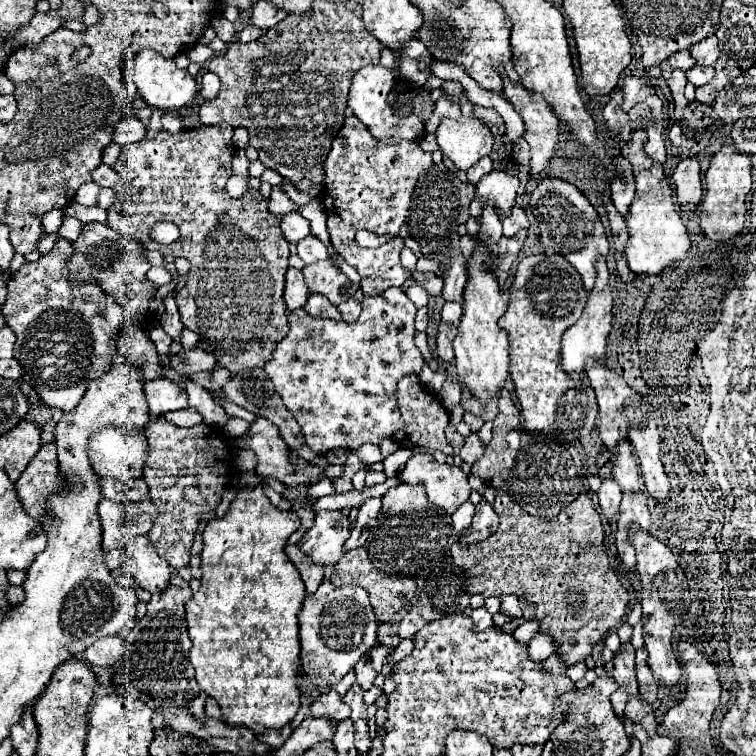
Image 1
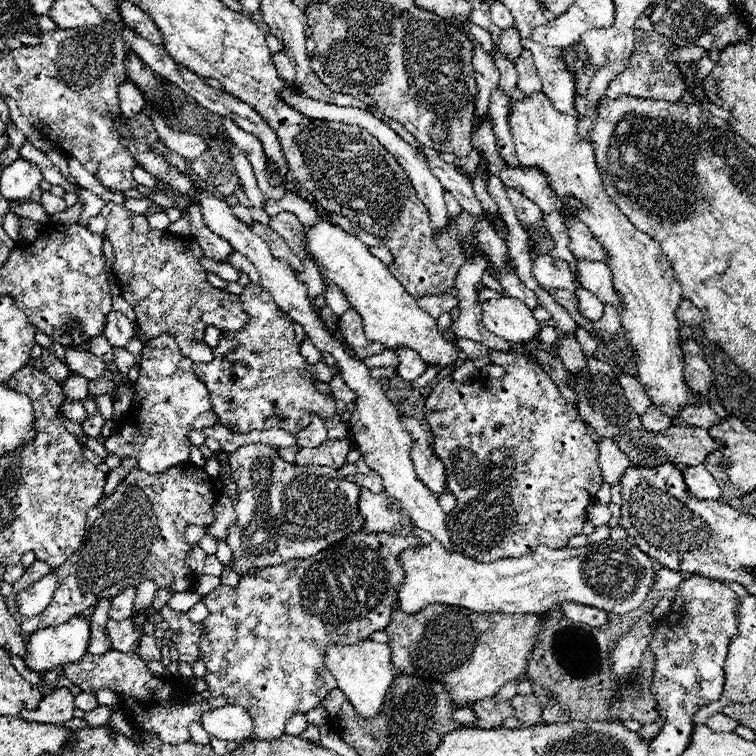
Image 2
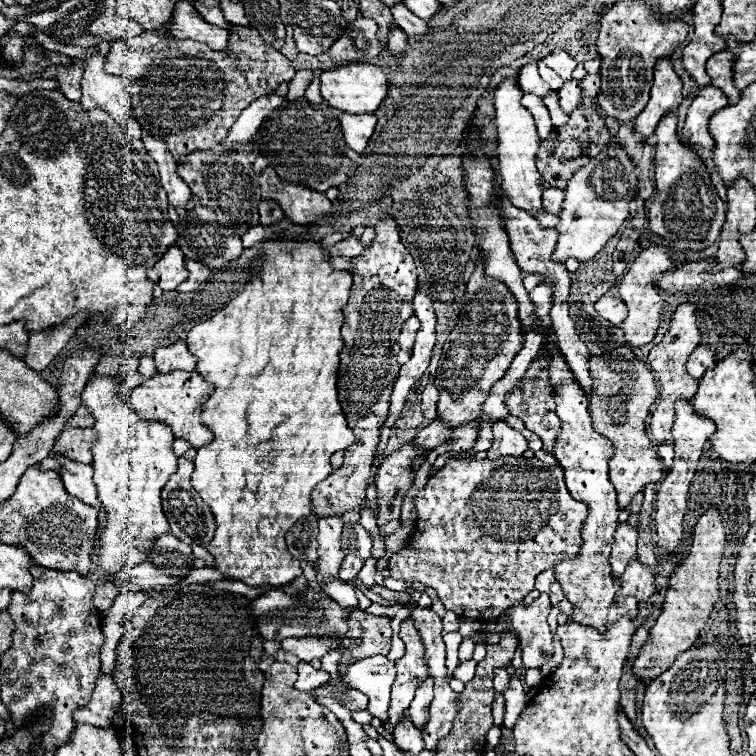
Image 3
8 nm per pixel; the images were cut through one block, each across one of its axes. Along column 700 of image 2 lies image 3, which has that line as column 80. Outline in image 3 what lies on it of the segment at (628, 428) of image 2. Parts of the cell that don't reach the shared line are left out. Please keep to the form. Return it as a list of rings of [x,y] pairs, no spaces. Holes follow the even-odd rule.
[[[64,428],[54,444],[54,452],[80,464],[92,464],[92,442],[96,432],[92,428]]]

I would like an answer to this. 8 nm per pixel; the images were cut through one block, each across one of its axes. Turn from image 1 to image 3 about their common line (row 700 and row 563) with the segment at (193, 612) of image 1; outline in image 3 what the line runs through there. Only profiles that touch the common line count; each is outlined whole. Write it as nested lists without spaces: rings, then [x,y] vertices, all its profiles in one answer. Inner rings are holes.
[[[272,236],[266,242],[262,242],[258,256],[254,256],[252,264],[250,264],[250,268],[252,268],[252,272],[256,272],[256,276],[222,310],[218,310],[206,322],[196,324],[188,332],[188,338],[186,338],[188,350],[198,358],[196,372],[200,372],[200,376],[204,376],[204,380],[208,380],[208,384],[214,386],[214,394],[202,404],[202,424],[214,432],[214,442],[198,450],[198,454],[194,458],[194,472],[192,472],[192,486],[198,490],[200,498],[212,508],[212,512],[216,516],[216,534],[206,550],[216,558],[218,572],[224,572],[236,580],[242,580],[248,586],[286,586],[296,576],[302,574],[300,562],[294,560],[292,556],[288,556],[284,534],[288,532],[288,528],[292,528],[292,524],[296,520],[312,514],[310,492],[314,490],[314,486],[320,480],[324,480],[326,476],[332,474],[330,456],[334,452],[346,450],[348,446],[354,444],[354,434],[346,424],[344,412],[338,402],[338,388],[336,388],[338,364],[340,364],[338,356],[342,352],[342,336],[340,336],[340,328],[344,322],[342,310],[344,310],[344,304],[348,302],[350,290],[352,290],[352,274],[348,270],[332,268],[330,254],[326,254],[326,250],[316,242],[294,242],[294,240],[288,242],[288,240],[280,240],[280,238],[282,236]]]

